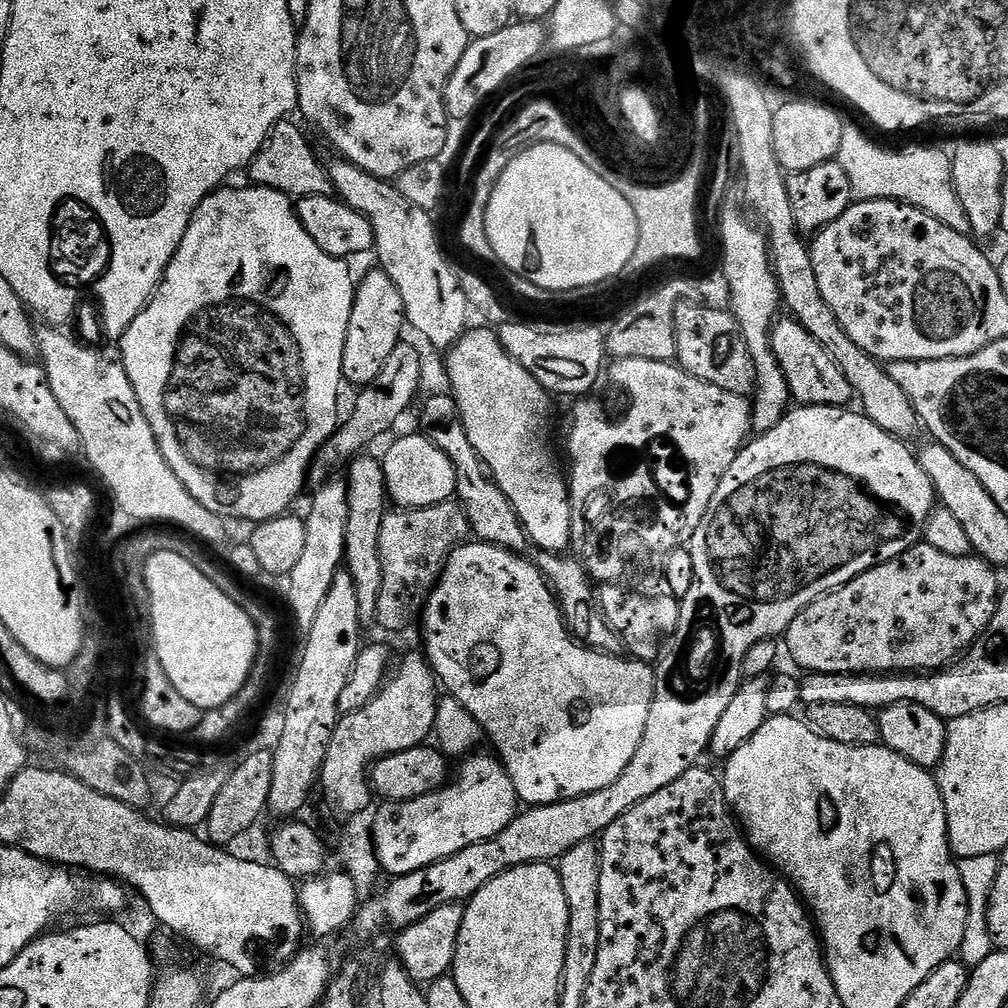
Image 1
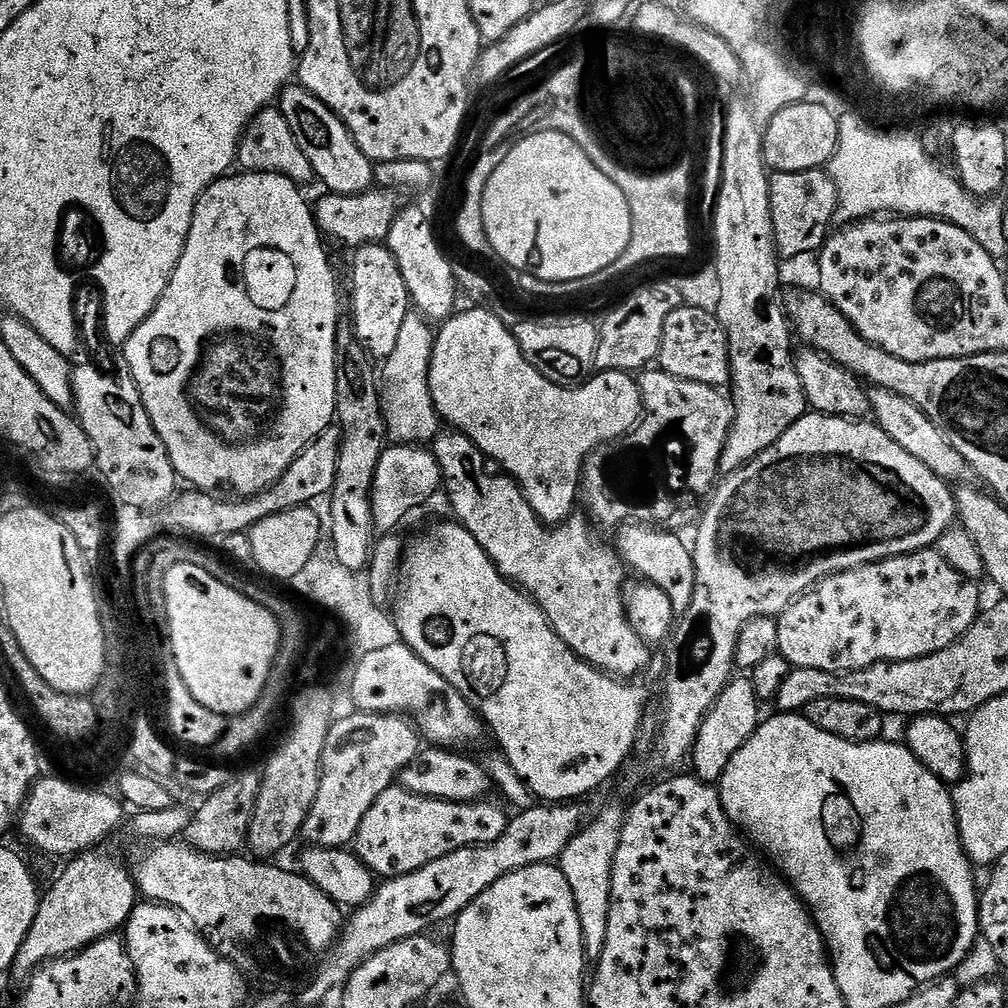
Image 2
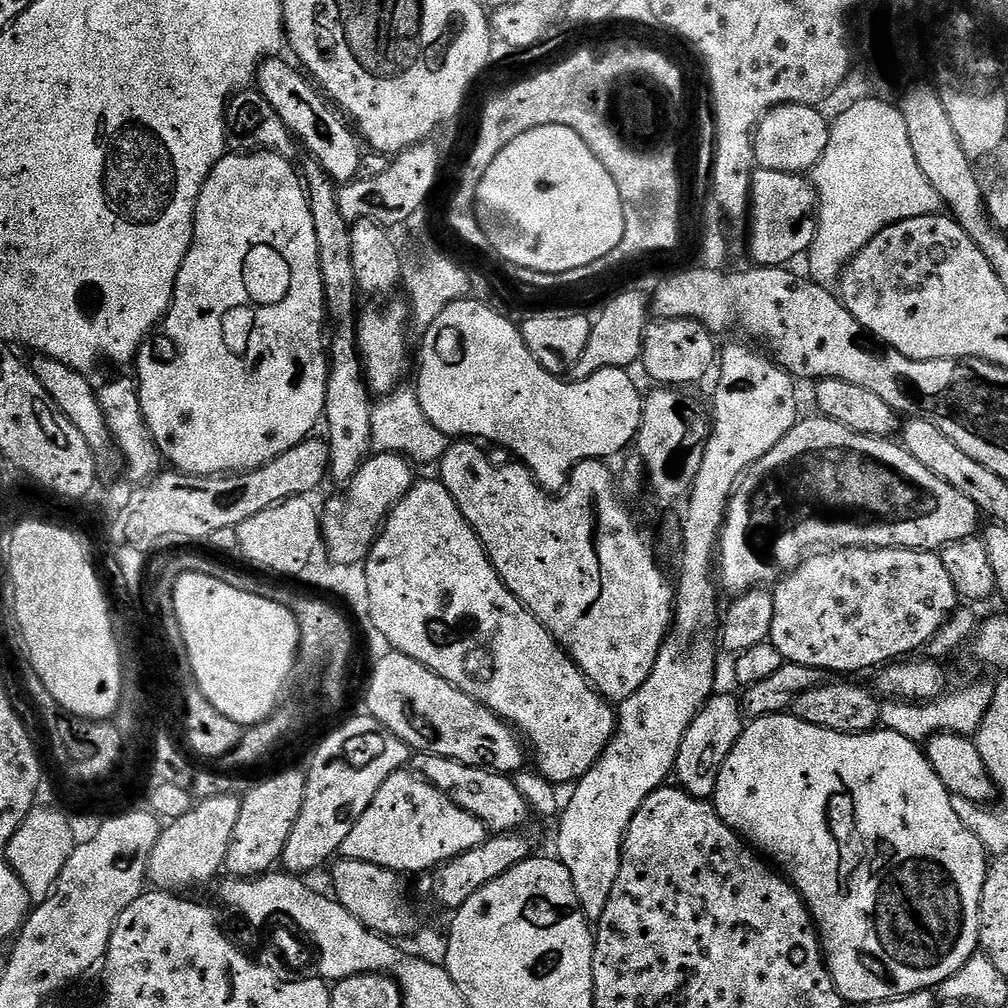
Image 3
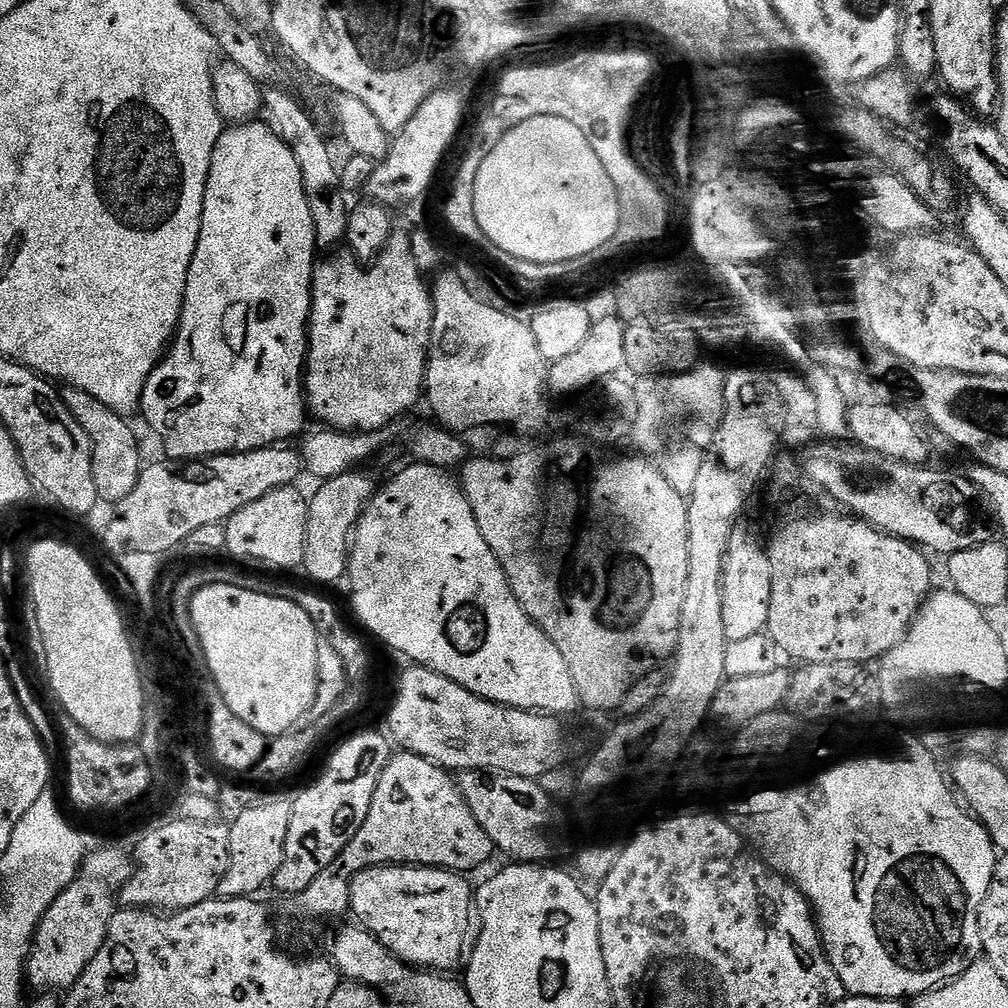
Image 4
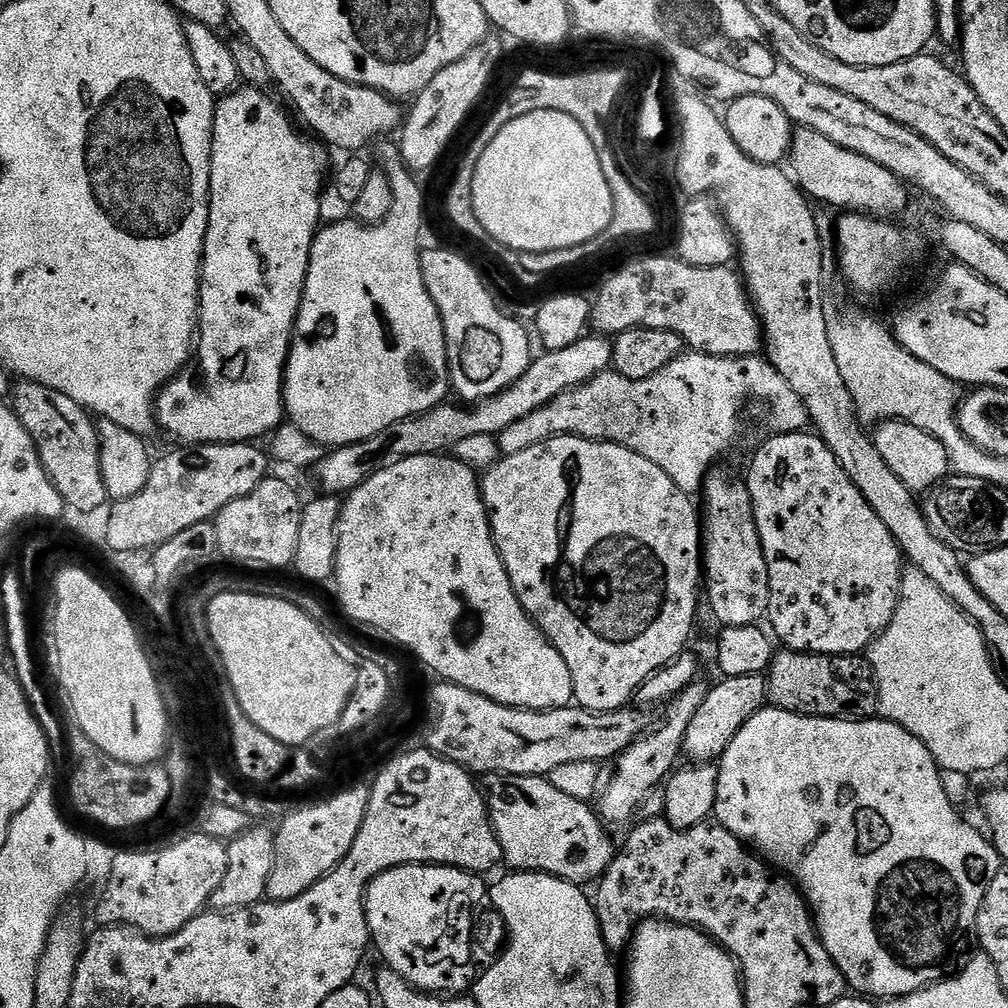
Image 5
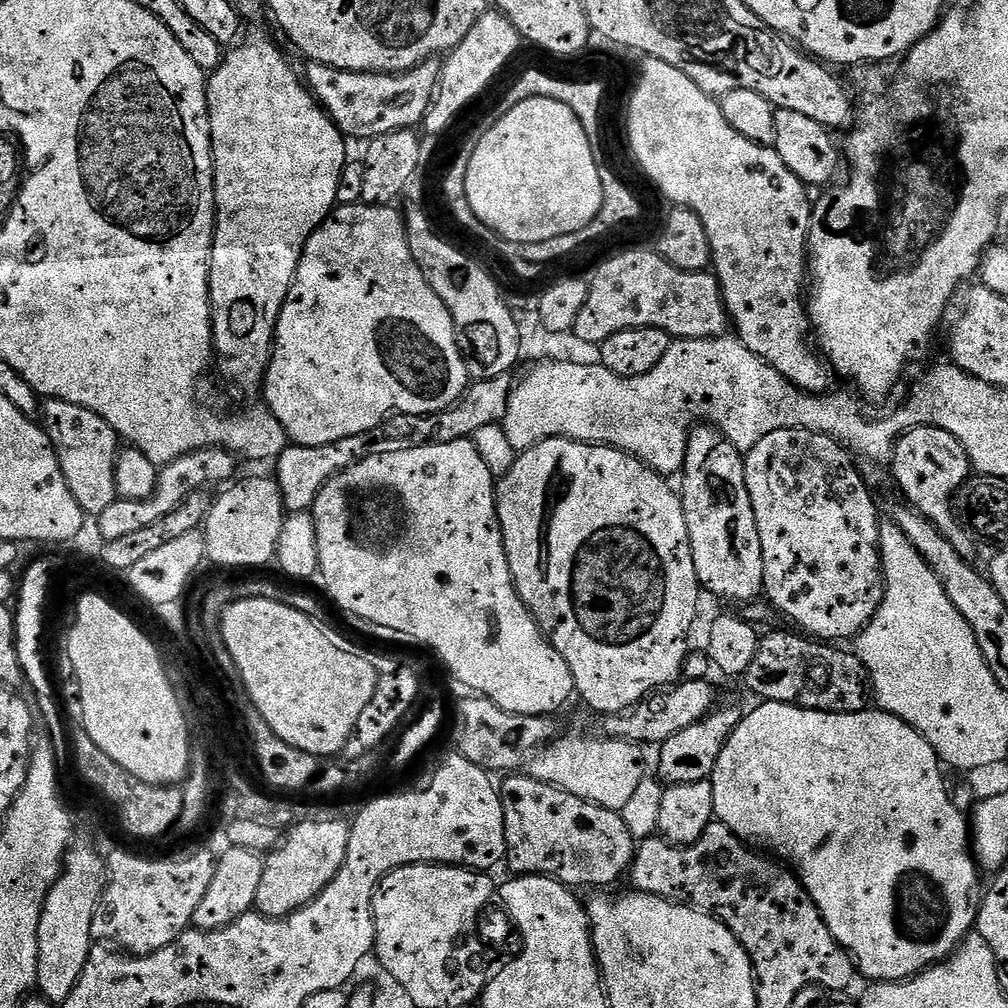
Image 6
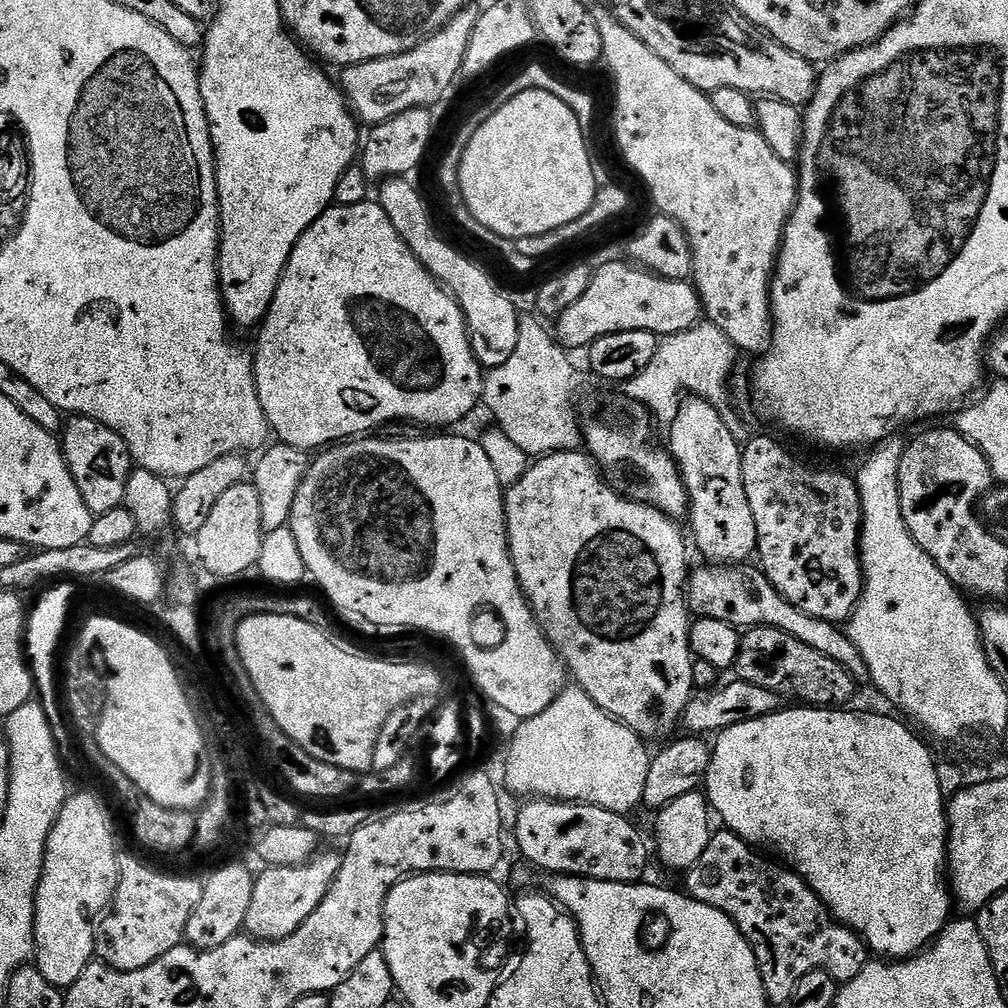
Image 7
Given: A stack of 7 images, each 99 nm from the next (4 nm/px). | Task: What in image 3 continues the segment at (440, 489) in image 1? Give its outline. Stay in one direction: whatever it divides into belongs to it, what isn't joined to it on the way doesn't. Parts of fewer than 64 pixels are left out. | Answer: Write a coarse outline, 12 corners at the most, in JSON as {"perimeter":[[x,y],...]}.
{"perimeter":[[369,455],[322,508],[334,563],[364,564],[392,508],[413,465]]}

